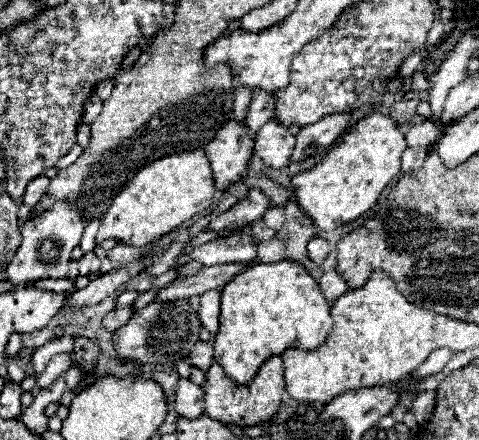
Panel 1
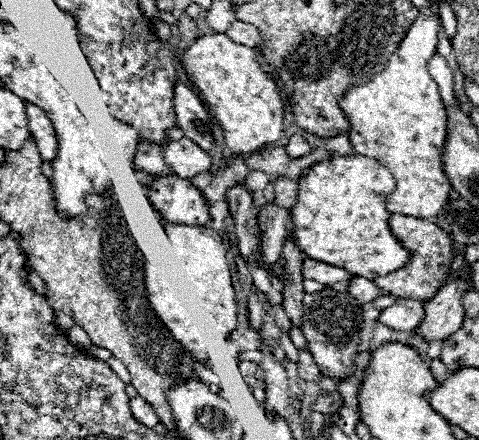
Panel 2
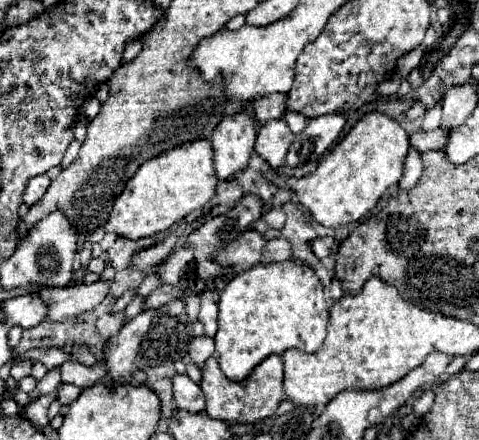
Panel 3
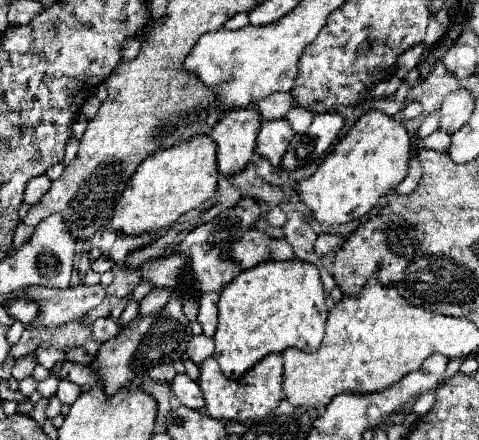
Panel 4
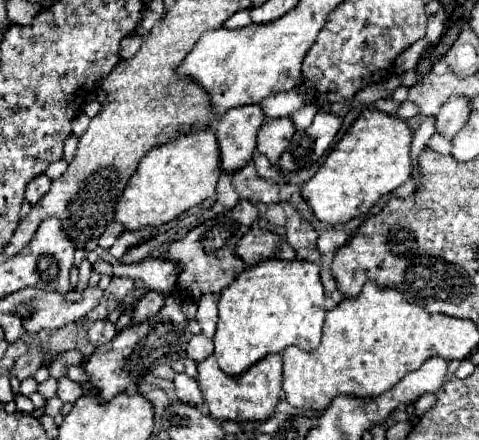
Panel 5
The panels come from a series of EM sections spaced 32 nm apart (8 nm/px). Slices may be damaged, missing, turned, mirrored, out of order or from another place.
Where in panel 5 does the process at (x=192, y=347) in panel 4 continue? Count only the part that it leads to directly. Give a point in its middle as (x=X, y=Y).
(x=200, y=348)

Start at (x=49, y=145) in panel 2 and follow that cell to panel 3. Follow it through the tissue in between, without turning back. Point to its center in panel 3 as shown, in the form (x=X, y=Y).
(x=267, y=13)

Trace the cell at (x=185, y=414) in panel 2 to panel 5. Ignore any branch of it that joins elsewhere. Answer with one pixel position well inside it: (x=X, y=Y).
(x=45, y=264)

